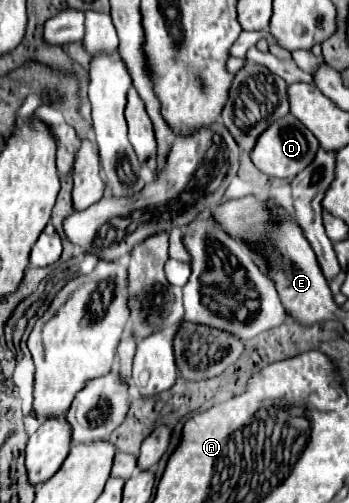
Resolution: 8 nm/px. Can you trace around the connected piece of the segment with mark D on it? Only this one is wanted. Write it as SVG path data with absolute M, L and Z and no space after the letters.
M288 113L280 121L272 123L264 131L264 135L260 135L250 157L262 173L270 177L278 177L278 179L294 179L300 171L304 171L304 167L312 163L318 149L320 149L320 143L316 141L316 137L294 115Z

